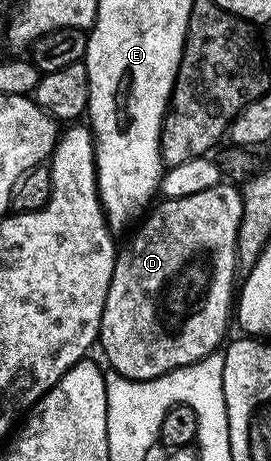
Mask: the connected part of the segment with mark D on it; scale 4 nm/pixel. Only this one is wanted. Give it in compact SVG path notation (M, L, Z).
M221 180L216 186L206 188L205 191L195 192L190 196L181 198L165 197L162 204L153 205L150 213L139 223L140 231L128 242L128 247L121 249L116 255L114 272L110 280L110 288L106 292L106 304L100 321L100 337L98 339L98 350L104 353L106 361L112 365L111 369L135 382L142 380L154 380L174 368L182 368L202 360L208 354L215 354L221 349L225 341L224 333L228 330L228 318L234 314L234 291L238 286L238 255L236 245L238 244L238 228L242 224L242 208L244 207L243 193L235 185Z

